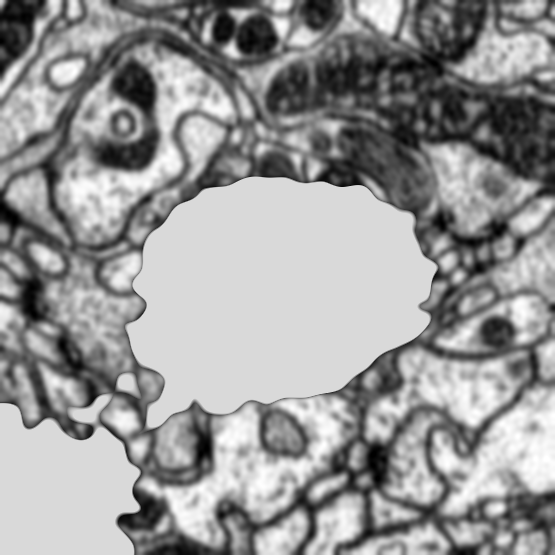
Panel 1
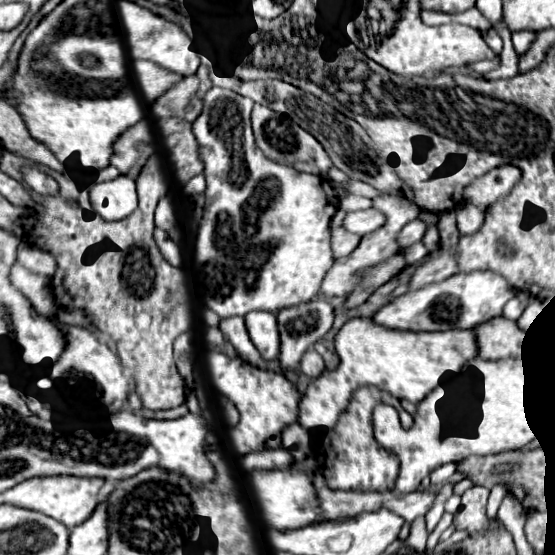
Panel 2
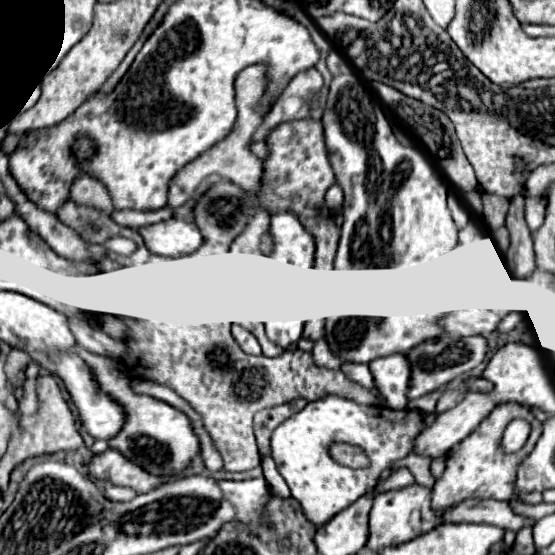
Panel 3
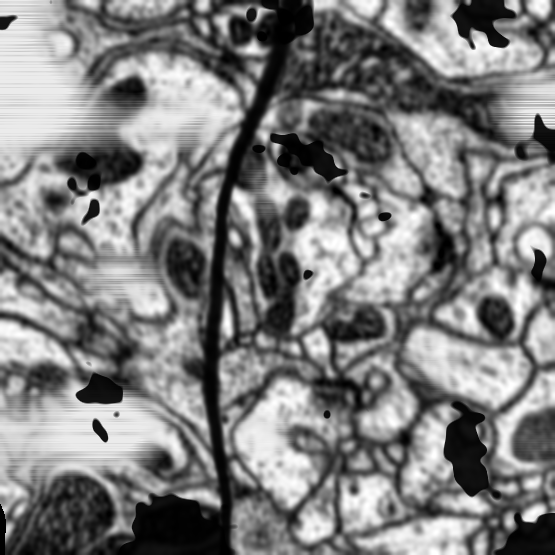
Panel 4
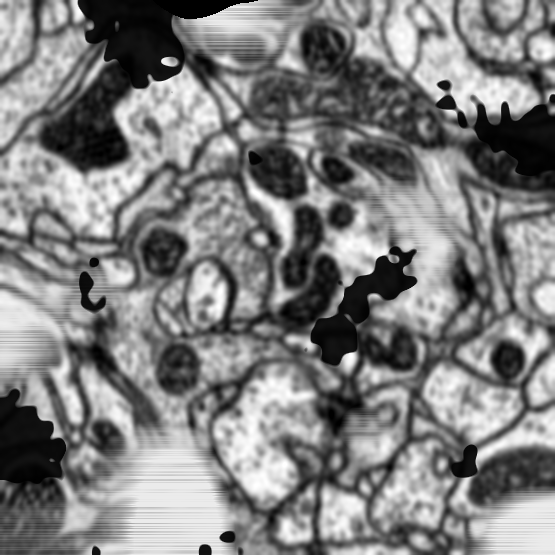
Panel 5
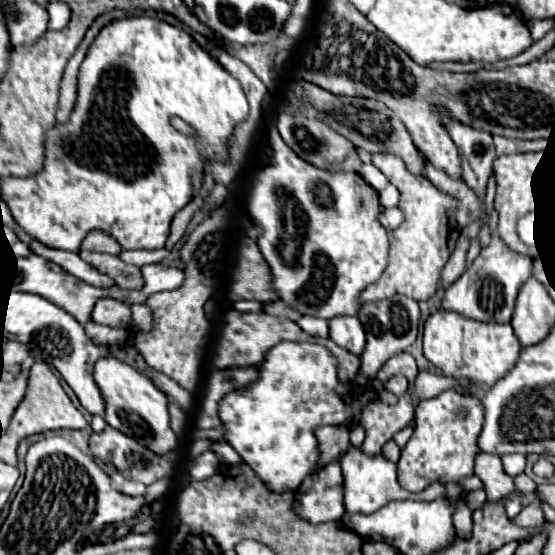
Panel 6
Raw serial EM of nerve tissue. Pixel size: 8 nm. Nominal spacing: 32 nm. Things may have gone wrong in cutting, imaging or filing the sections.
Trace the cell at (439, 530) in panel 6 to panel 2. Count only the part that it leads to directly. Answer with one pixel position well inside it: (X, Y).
(353, 545)

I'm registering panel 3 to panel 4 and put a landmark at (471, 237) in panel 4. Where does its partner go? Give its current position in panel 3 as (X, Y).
(514, 234)

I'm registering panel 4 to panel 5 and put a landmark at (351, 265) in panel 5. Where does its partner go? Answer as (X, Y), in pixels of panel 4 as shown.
(309, 261)

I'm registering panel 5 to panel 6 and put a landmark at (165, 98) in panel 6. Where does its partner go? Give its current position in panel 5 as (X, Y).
(148, 103)

